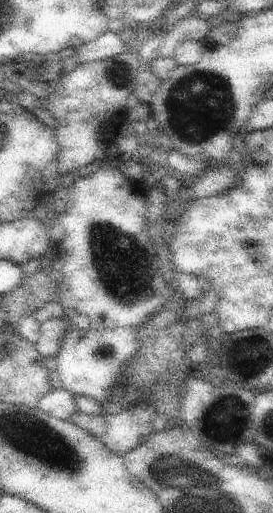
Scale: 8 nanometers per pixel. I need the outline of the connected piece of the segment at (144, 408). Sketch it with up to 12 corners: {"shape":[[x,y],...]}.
{"shape":[[142,403],[104,416],[106,447],[124,457],[142,445],[156,413]]}

